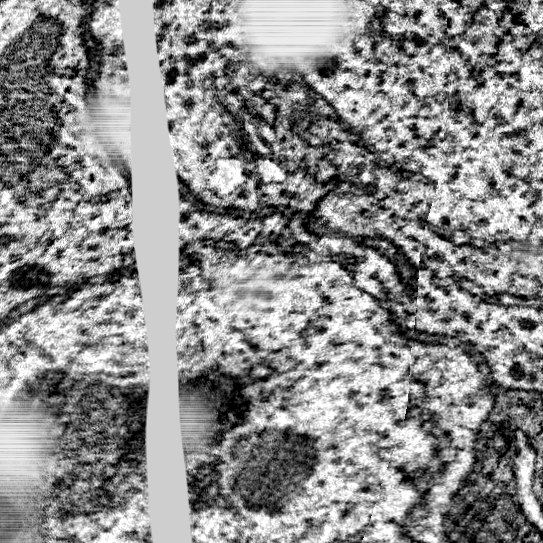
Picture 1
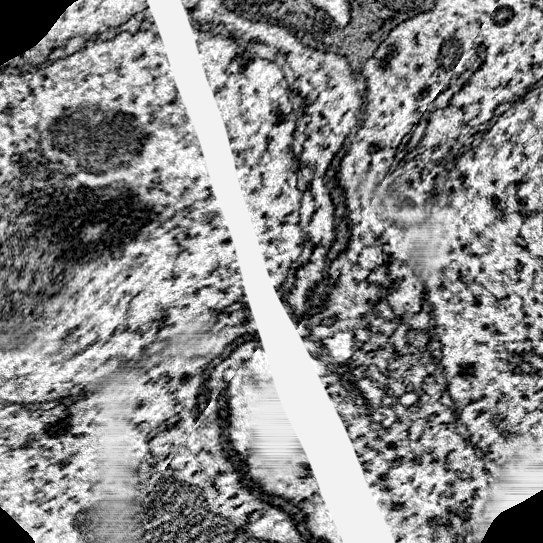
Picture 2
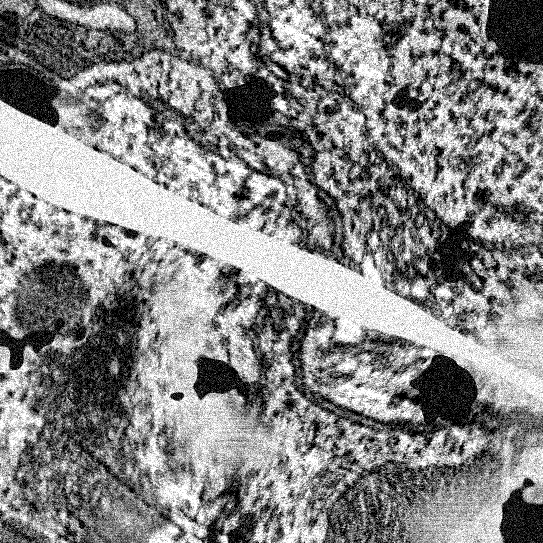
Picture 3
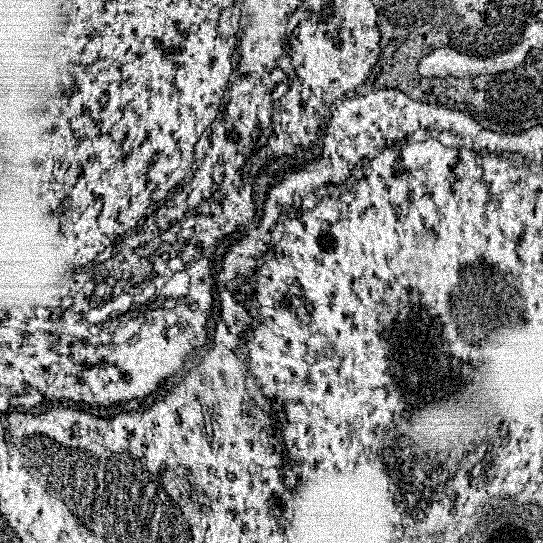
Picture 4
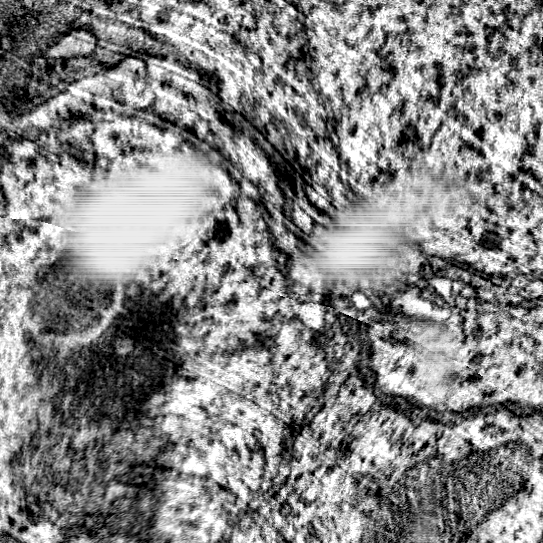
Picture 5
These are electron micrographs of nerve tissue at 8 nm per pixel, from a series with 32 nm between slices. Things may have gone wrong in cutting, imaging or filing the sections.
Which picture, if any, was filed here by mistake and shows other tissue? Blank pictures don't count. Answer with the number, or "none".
none

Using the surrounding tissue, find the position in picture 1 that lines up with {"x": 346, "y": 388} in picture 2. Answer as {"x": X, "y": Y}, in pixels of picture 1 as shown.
{"x": 235, "y": 135}

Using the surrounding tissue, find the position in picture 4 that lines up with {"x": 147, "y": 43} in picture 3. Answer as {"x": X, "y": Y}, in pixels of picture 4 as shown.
{"x": 404, "y": 84}

